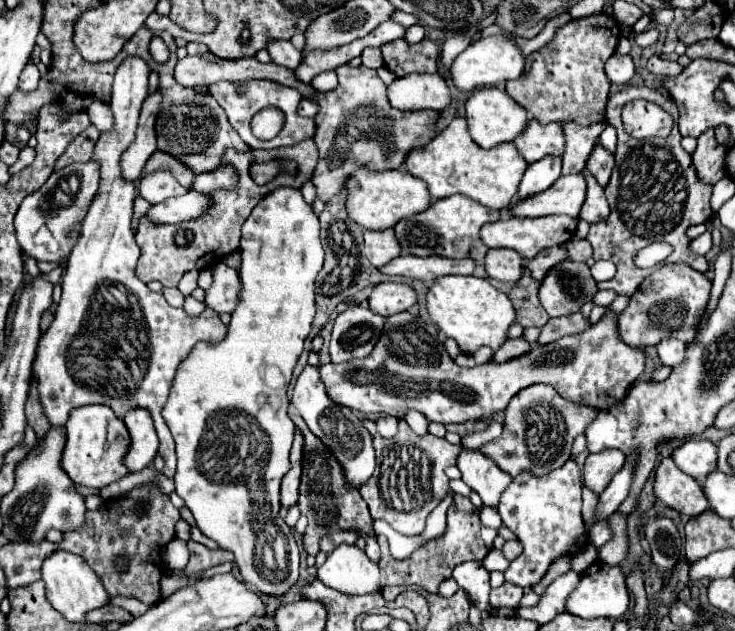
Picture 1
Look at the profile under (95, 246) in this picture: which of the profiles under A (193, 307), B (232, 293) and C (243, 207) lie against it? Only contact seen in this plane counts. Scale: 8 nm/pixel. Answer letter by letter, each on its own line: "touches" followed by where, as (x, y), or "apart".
A: touches (191, 315)
B: touches (212, 309)
C: touches (137, 261)

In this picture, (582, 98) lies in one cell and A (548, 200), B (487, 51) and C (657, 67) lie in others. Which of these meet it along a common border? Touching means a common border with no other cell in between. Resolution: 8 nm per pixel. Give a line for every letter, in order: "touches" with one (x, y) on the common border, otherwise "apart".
A: apart
B: touches (520, 74)
C: apart

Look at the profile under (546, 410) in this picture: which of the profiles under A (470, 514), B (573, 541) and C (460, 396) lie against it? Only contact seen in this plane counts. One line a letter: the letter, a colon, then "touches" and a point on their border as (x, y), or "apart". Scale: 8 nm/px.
A: apart
B: touches (545, 473)
C: touches (557, 394)

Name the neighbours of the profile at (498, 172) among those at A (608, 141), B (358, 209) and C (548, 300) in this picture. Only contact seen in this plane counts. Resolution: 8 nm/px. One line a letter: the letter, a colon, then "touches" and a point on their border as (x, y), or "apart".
A: apart
B: touches (420, 179)
C: apart

